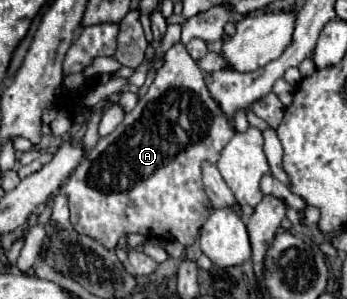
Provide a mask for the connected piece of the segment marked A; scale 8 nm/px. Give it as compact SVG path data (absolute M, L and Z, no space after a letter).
M175 43L165 53L163 67L157 71L145 97L139 99L137 107L125 115L111 135L97 141L87 159L75 169L69 183L61 189L69 195L73 229L83 235L93 235L93 239L107 249L115 249L119 237L131 233L167 241L175 239L189 247L209 215L205 209L207 195L201 187L201 161L209 159L217 163L217 155L233 135L235 129L219 111L219 105L211 99L205 87L205 73L191 59L185 45Z

